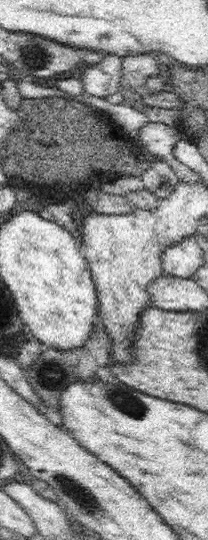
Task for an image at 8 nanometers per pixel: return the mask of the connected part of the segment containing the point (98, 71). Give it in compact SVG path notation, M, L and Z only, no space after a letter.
M105 56L99 64L87 68L81 77L84 92L97 98L107 98L120 92L121 58Z

